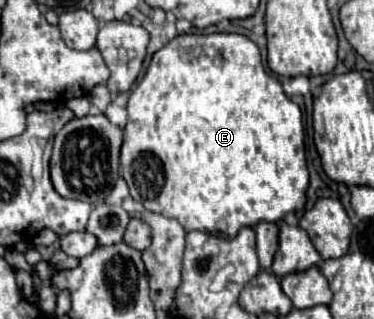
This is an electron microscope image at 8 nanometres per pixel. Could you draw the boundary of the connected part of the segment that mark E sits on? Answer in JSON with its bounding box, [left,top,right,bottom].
[121,33,309,239]

